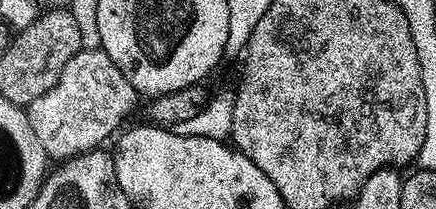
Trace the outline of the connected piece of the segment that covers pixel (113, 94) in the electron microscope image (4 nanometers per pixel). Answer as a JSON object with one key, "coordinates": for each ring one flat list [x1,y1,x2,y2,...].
{"coordinates":[[82,48,75,56,71,56,71,60,67,60,67,68,63,68,55,88,51,88,51,92,43,92,39,100,29,105,27,113,31,120,31,128,35,128,35,136,39,136,46,155,50,159,68,160,77,154,86,154,89,150,98,149,109,137,112,139,118,133,117,125,132,112,137,101,139,95,136,88,129,83,127,76,123,76,119,68,115,68,111,56,107,56,100,48]]}

